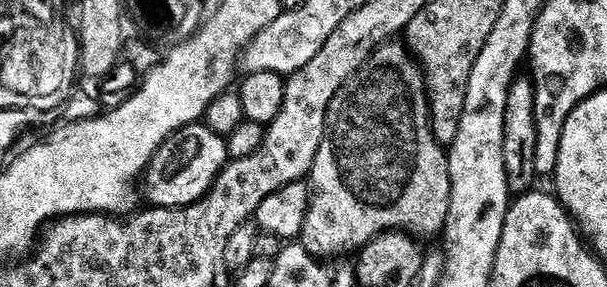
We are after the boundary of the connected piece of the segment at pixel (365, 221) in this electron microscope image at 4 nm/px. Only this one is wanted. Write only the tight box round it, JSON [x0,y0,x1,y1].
[311,142,454,256]

